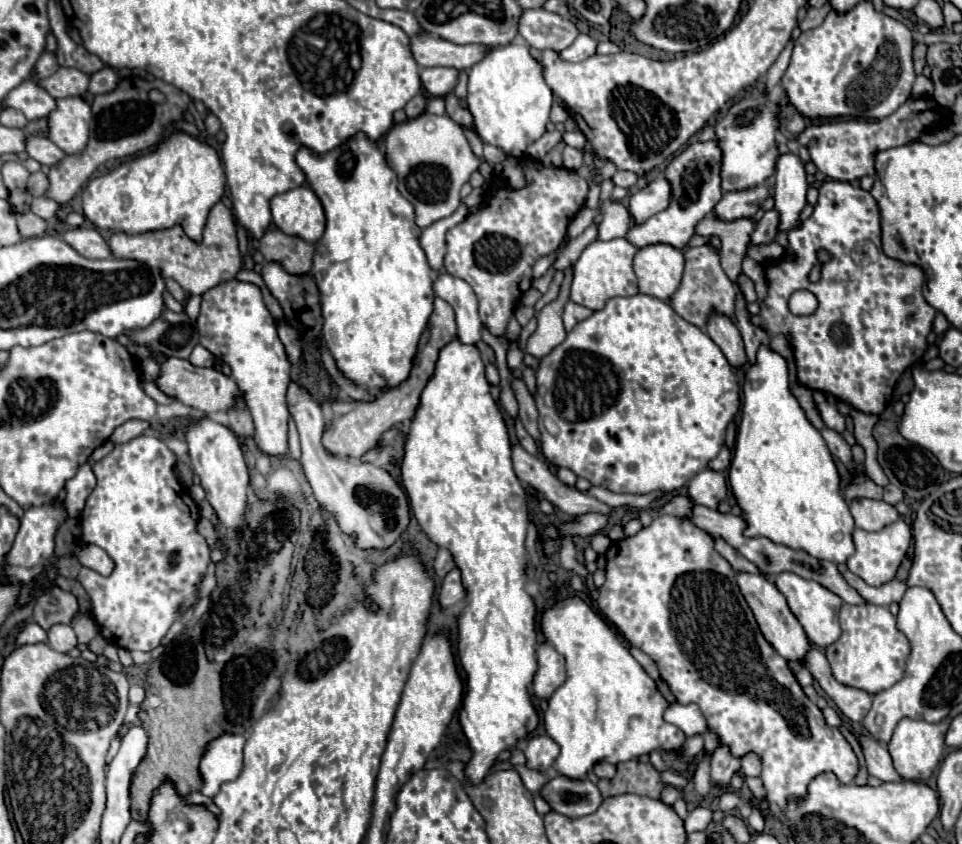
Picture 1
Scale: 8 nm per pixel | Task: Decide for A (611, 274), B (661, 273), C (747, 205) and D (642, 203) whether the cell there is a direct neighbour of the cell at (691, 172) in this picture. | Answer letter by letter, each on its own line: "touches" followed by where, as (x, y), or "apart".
A: touches (631, 242)
B: touches (662, 243)
C: touches (716, 203)
D: touches (665, 207)

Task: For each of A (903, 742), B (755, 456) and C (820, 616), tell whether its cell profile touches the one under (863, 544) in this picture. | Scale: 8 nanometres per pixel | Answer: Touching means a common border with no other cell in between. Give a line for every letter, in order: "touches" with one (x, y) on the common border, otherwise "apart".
A: apart
B: touches (853, 544)
C: apart

